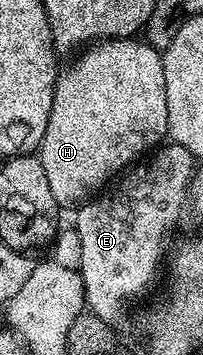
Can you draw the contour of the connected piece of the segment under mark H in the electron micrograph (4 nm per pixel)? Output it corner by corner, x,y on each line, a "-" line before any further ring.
138,38
108,39
96,41
86,48
87,51
72,67
62,68
61,74
55,80
55,96
49,113
49,125
45,129
43,142
37,148
37,157
41,161
41,169
45,169
45,177
49,181
49,189
60,205
75,203
82,205
89,199
94,199
122,172
132,166
140,157
146,156
152,149
160,146
168,138
167,106
165,105
165,73
163,72
163,56
150,43

